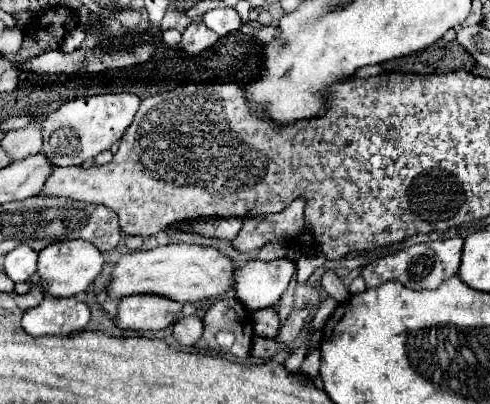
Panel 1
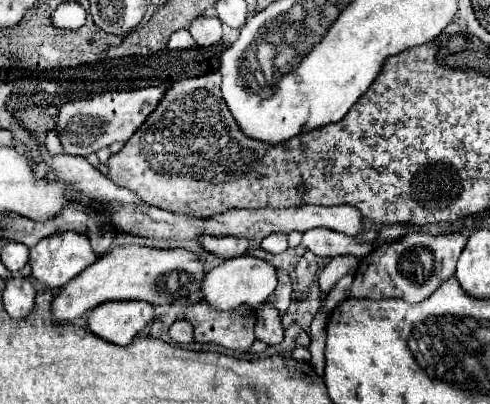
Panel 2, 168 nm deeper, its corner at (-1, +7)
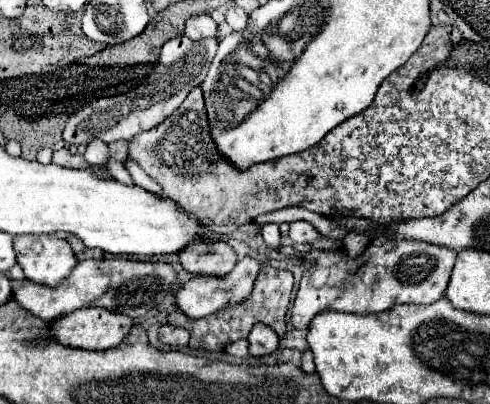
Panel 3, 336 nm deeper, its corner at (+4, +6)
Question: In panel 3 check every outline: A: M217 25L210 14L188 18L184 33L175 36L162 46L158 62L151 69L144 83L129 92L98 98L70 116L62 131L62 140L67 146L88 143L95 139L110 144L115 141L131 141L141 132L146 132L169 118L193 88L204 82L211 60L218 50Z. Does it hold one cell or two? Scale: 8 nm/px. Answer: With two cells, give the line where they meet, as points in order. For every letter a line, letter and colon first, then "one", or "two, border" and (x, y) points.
A: two, border (183, 35), (191, 39), (210, 38)

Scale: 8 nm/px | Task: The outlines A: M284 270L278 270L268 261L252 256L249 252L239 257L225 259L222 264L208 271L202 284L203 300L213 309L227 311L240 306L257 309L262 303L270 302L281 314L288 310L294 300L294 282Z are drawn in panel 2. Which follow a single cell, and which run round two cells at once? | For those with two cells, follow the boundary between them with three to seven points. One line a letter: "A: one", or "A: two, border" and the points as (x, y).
A: two, border (277, 269), (277, 285), (268, 298), (269, 301)

